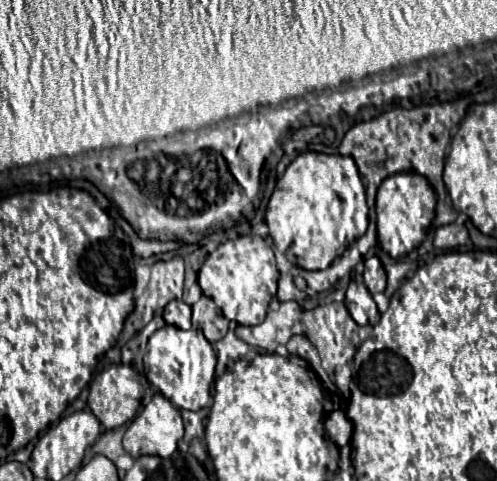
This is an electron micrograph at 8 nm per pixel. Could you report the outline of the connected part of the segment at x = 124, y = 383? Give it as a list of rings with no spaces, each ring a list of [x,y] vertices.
[[[124,364],[118,366],[110,366],[104,370],[104,374],[98,374],[92,382],[90,382],[90,396],[88,396],[88,406],[92,410],[92,414],[96,414],[96,418],[100,420],[100,424],[106,430],[114,430],[124,426],[126,422],[130,422],[138,408],[140,408],[140,398],[142,398],[142,386],[140,386],[140,378],[138,374]]]

